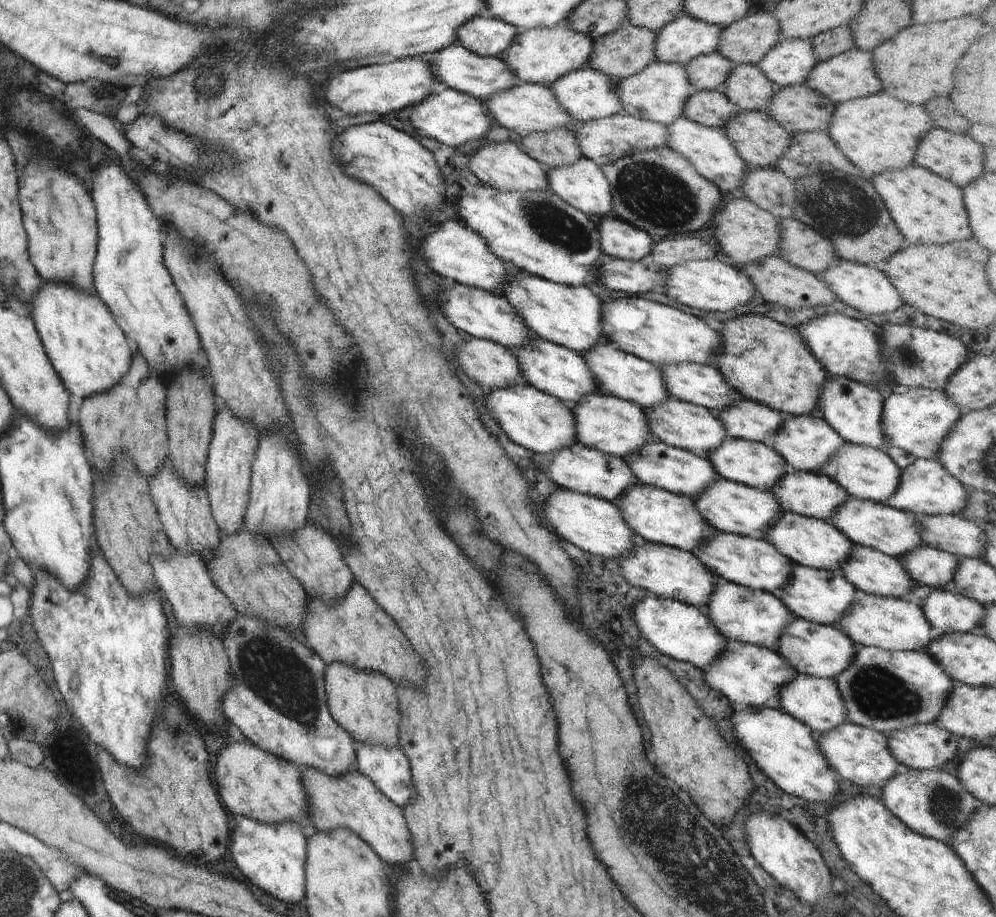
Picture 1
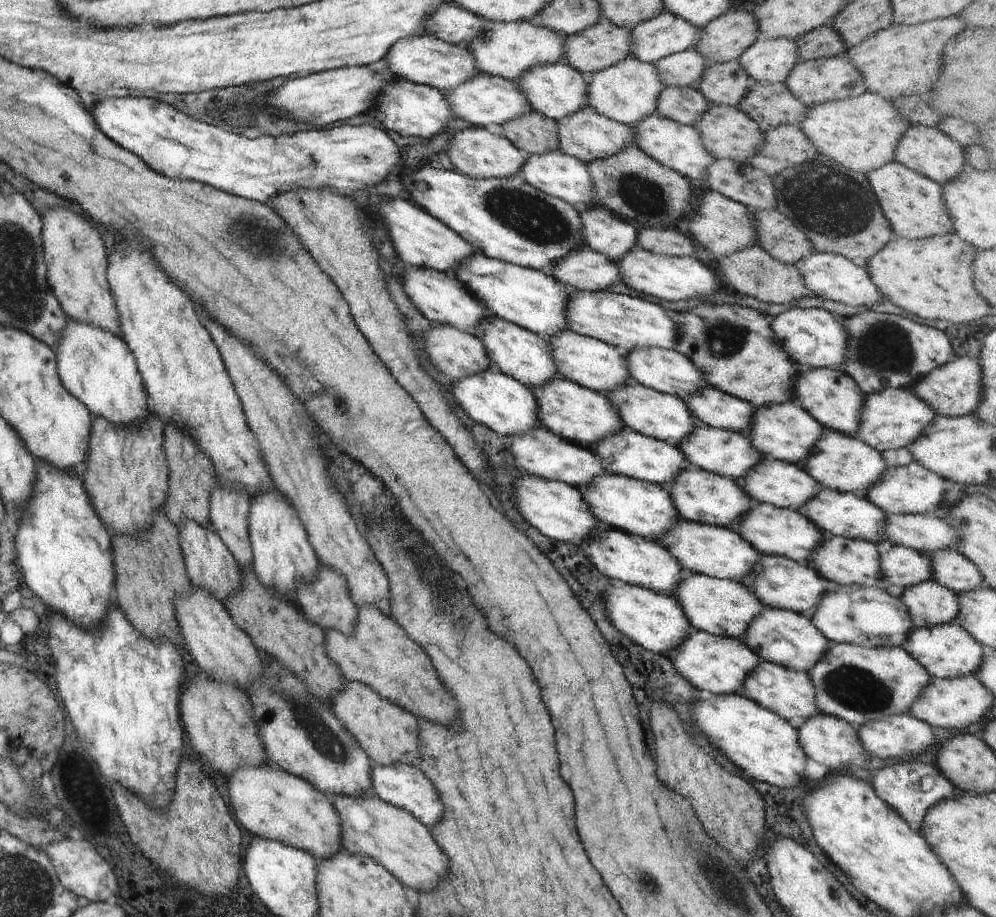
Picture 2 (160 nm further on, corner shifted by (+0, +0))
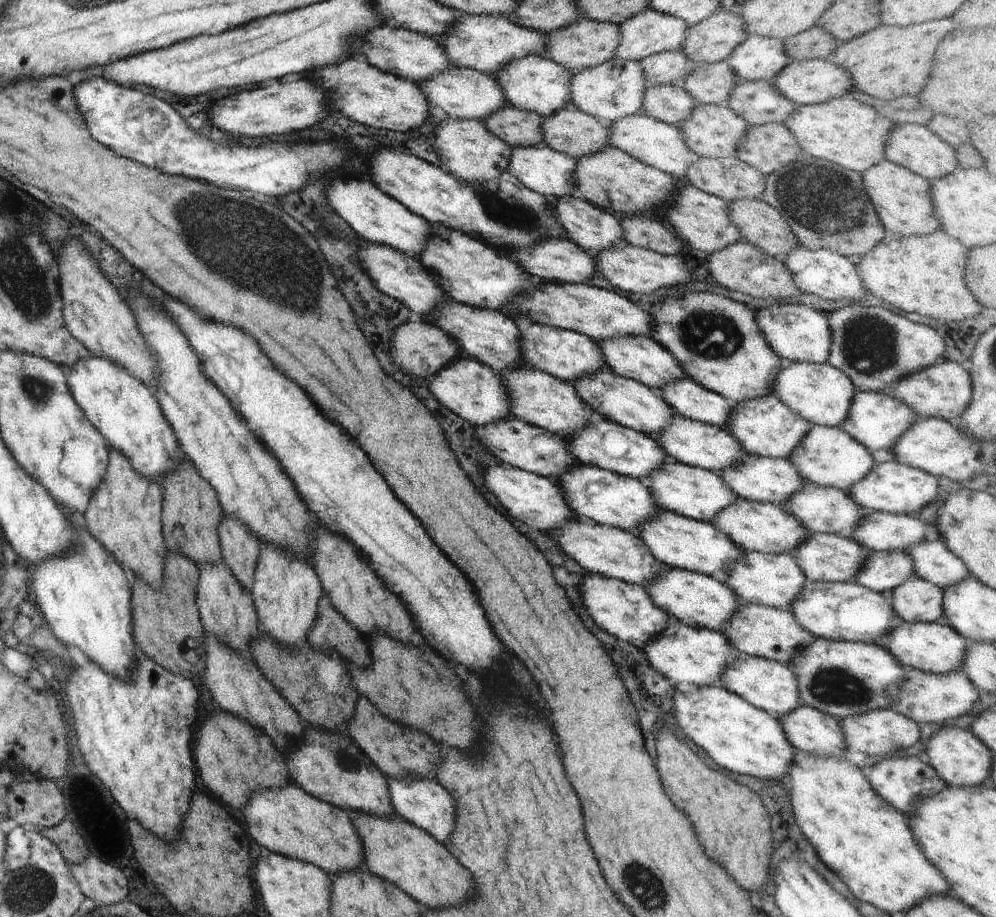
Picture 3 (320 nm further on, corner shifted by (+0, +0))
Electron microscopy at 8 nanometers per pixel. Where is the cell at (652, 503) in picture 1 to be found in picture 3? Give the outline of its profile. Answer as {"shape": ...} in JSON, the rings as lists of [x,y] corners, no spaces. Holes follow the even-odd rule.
{"shape":[[[574,463],[554,479],[563,490],[565,503],[584,520],[590,520],[599,525],[620,527],[626,532],[635,533],[636,526],[649,519],[654,513],[654,504],[646,482],[619,475],[594,465]]]}

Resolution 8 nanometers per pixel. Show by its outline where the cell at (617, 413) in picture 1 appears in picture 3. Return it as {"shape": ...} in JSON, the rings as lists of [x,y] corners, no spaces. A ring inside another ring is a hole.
{"shape":[[[531,368],[504,369],[500,372],[502,383],[509,394],[510,415],[523,420],[528,424],[543,428],[555,435],[563,435],[568,438],[576,434],[589,422],[594,413],[576,392],[572,382],[561,381],[559,378]]]}

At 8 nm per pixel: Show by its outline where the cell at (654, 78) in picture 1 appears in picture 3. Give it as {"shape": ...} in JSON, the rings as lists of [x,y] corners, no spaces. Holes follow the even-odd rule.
{"shape":[[[614,56],[598,66],[573,73],[569,82],[568,100],[578,110],[609,125],[623,116],[642,112],[641,102],[646,86],[638,60],[630,61]]]}

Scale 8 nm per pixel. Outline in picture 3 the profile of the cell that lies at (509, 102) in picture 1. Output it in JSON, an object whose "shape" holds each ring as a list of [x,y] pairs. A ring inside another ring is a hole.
{"shape":[[[449,64],[446,70],[418,84],[432,106],[442,108],[450,119],[474,119],[485,121],[488,115],[503,105],[501,88],[495,76],[468,68]]]}

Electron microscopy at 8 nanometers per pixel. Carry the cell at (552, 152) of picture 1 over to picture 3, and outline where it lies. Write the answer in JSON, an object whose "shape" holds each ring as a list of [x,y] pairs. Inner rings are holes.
{"shape":[[[503,103],[484,121],[485,127],[502,142],[513,147],[536,147],[543,144],[541,131],[545,117]]]}

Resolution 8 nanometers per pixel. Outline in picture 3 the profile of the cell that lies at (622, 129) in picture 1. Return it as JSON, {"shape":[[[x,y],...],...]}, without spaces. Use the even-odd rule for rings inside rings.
{"shape":[[[562,107],[558,112],[554,112],[553,115],[545,117],[541,131],[544,145],[552,150],[567,154],[575,160],[601,151],[608,142],[606,123],[581,110],[572,110],[572,108]]]}

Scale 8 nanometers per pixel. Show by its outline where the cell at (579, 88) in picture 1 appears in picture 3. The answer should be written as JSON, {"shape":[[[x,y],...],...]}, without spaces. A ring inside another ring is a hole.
{"shape":[[[532,53],[510,62],[500,72],[497,72],[495,79],[501,88],[504,103],[547,117],[558,112],[566,104],[572,75],[573,72],[568,72],[557,62]]]}

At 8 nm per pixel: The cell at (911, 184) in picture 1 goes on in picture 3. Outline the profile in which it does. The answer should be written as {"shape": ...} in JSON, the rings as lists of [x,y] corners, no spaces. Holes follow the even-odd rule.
{"shape":[[[885,158],[868,167],[861,175],[866,192],[886,232],[898,233],[900,236],[926,236],[940,228],[929,180]]]}

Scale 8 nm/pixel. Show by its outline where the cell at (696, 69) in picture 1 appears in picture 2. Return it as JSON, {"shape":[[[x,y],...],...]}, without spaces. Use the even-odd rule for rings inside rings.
{"shape":[[[694,48],[671,54],[652,64],[657,68],[665,87],[691,86],[702,78],[708,66],[704,57]]]}

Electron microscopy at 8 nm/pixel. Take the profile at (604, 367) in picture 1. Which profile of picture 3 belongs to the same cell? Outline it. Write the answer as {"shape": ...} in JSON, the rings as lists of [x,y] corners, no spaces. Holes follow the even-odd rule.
{"shape":[[[525,313],[515,316],[514,322],[519,328],[520,356],[530,367],[570,383],[581,376],[594,374],[603,364],[600,344],[586,335],[535,323]]]}

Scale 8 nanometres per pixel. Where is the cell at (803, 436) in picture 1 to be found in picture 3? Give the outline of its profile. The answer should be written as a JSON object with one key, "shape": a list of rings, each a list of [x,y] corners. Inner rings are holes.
{"shape":[[[771,393],[732,404],[732,410],[725,422],[726,430],[739,442],[742,450],[753,455],[779,459],[787,459],[791,455],[793,448],[803,439],[810,426],[807,420],[792,412]]]}

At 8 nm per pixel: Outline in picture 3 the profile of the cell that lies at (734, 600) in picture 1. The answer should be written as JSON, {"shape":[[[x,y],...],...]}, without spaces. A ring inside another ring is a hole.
{"shape":[[[660,565],[657,575],[644,586],[654,606],[691,627],[723,632],[724,623],[733,615],[738,598],[720,576],[706,576],[678,567]]]}

